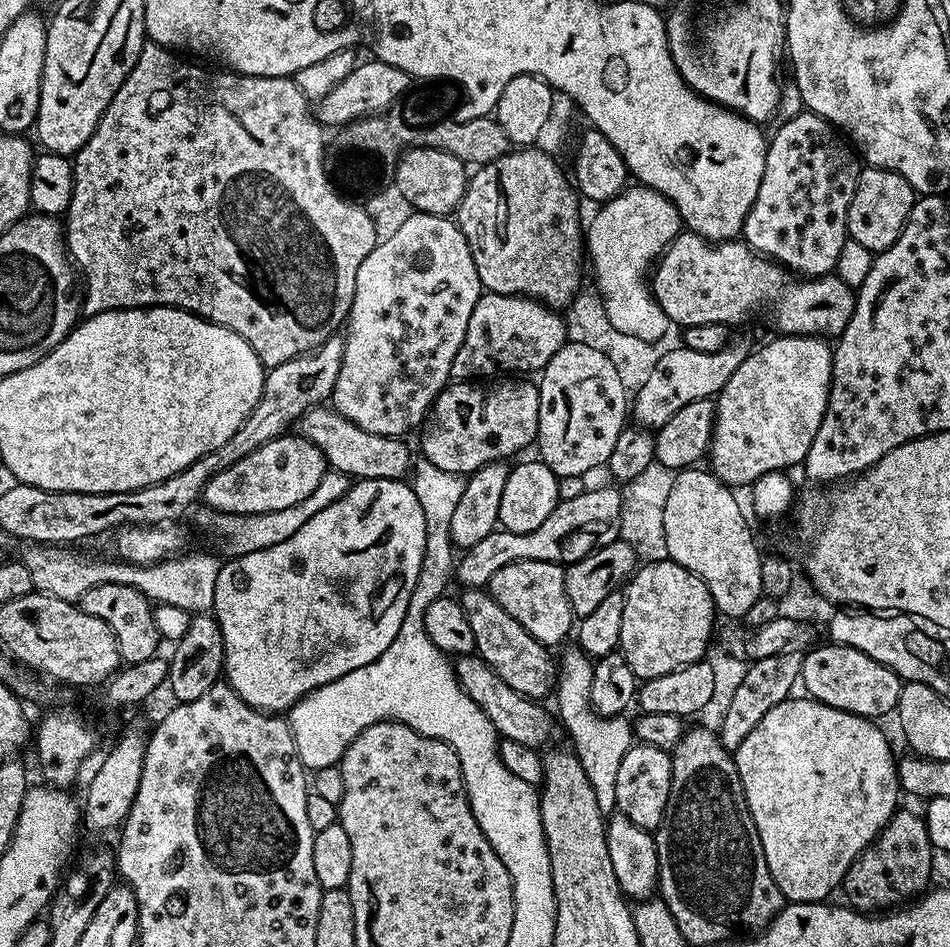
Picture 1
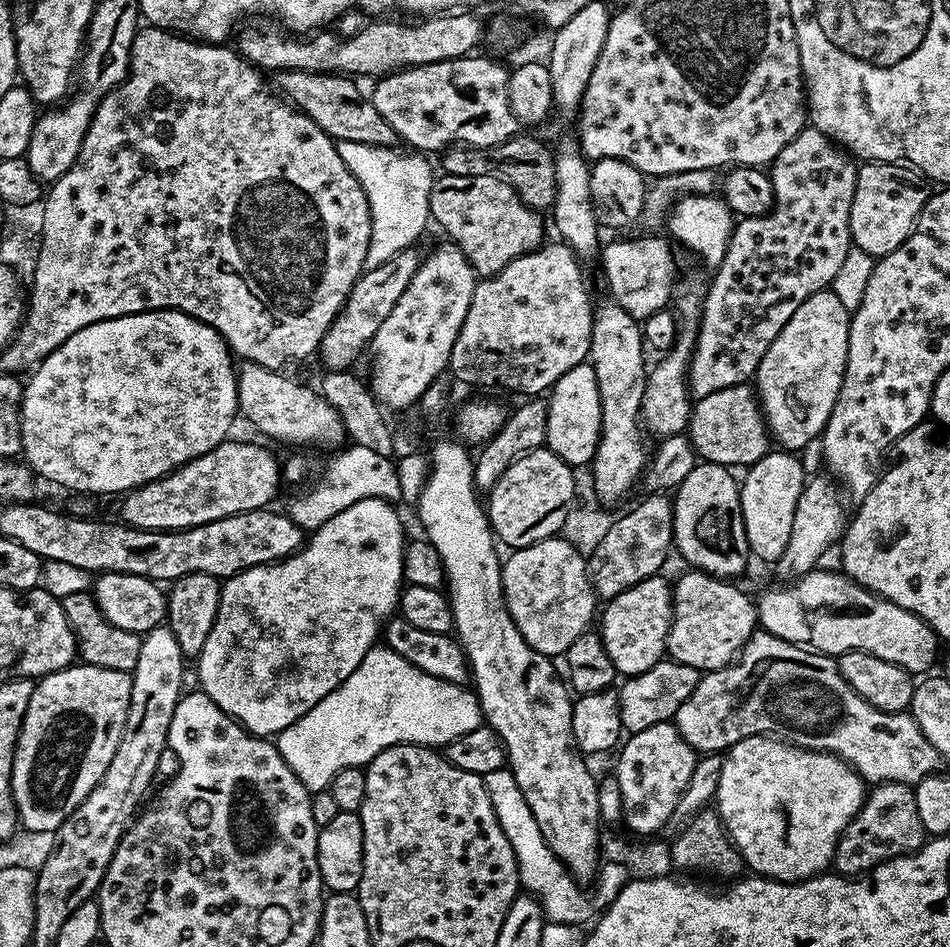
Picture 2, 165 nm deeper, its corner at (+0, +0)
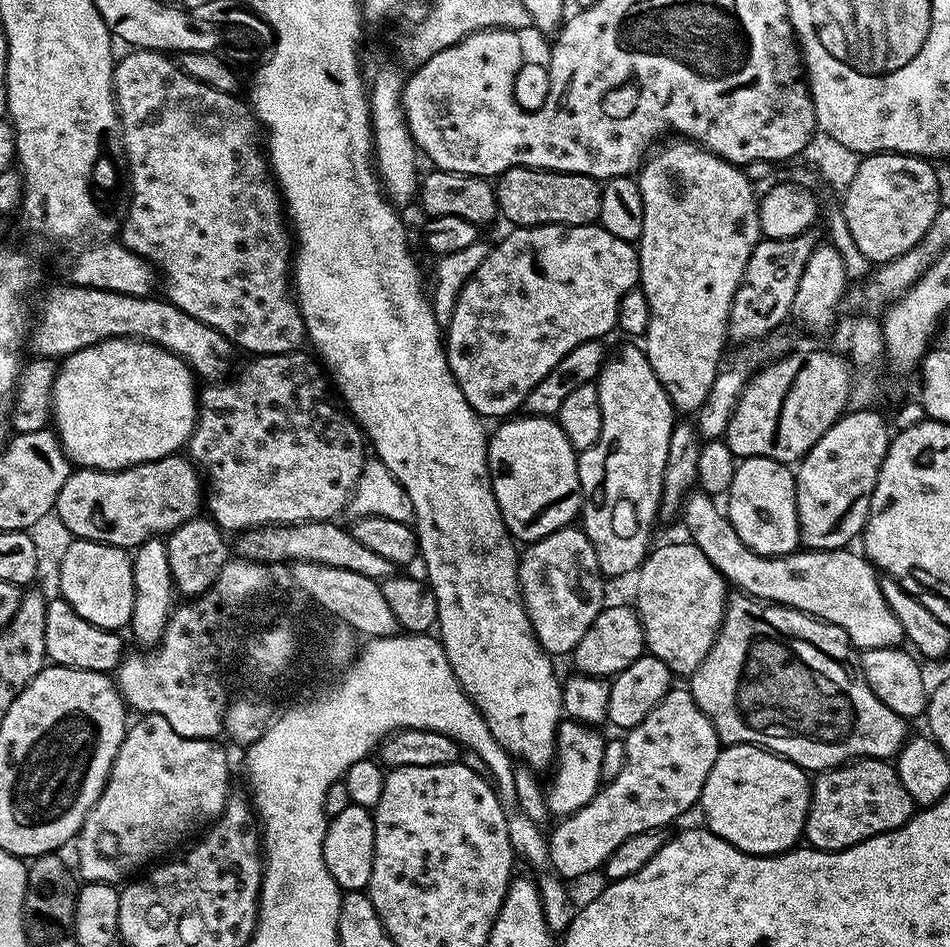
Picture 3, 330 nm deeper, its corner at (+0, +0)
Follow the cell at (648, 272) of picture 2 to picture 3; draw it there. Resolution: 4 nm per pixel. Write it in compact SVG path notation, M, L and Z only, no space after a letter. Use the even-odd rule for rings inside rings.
M599 223L548 224L535 225L533 228L513 227L510 232L512 233L501 244L487 249L482 266L478 266L474 270L474 274L469 276L468 281L462 285L460 297L450 310L452 321L446 324L448 365L462 394L466 394L466 402L470 402L472 409L481 418L489 418L488 416L511 417L517 411L515 408L519 409L523 405L530 390L534 390L534 386L538 386L538 382L542 382L542 378L546 378L546 374L550 374L550 370L554 370L554 366L558 366L558 362L562 362L562 358L566 358L566 354L570 354L570 350L574 350L574 346L582 346L582 342L600 340L611 328L615 329L619 318L619 304L622 302L623 296L635 289L640 282L640 258L637 249L629 241L614 238L614 234L601 228Z

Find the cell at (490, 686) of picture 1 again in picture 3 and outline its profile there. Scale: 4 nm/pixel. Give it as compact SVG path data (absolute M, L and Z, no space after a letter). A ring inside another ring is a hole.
M295 561L291 565L292 580L297 589L302 591L313 605L321 612L329 612L337 621L349 624L356 632L368 636L364 638L375 638L378 636L394 636L401 631L400 623L394 618L394 612L386 603L386 598L382 598L382 590L377 581L366 578L366 574L354 574L354 570L342 570L334 566L326 566L318 562Z

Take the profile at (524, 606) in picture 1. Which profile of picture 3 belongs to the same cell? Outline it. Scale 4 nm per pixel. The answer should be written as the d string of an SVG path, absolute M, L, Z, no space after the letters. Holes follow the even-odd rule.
M569 526L559 528L554 534L529 543L525 548L528 549L525 552L523 549L518 560L520 595L524 598L524 609L528 612L536 640L549 654L571 653L572 649L576 647L576 643L582 638L582 634L586 634L586 630L606 604L606 599L604 600L606 580L598 566L594 546L588 540L587 534L579 527Z

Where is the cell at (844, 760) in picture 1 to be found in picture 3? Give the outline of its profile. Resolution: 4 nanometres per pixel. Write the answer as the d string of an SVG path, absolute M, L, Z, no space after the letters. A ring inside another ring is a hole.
M730 744L721 747L718 758L704 783L698 804L704 807L708 831L730 842L735 848L755 856L777 856L780 852L797 847L804 835L804 823L812 801L812 780L805 769L792 760L759 748L756 744Z

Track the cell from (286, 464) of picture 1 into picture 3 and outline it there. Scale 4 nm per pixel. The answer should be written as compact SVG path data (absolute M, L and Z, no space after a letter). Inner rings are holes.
M177 454L118 472L77 467L58 490L54 511L75 539L135 550L142 542L167 537L178 526L197 519L199 508L202 480L198 469L187 455Z

